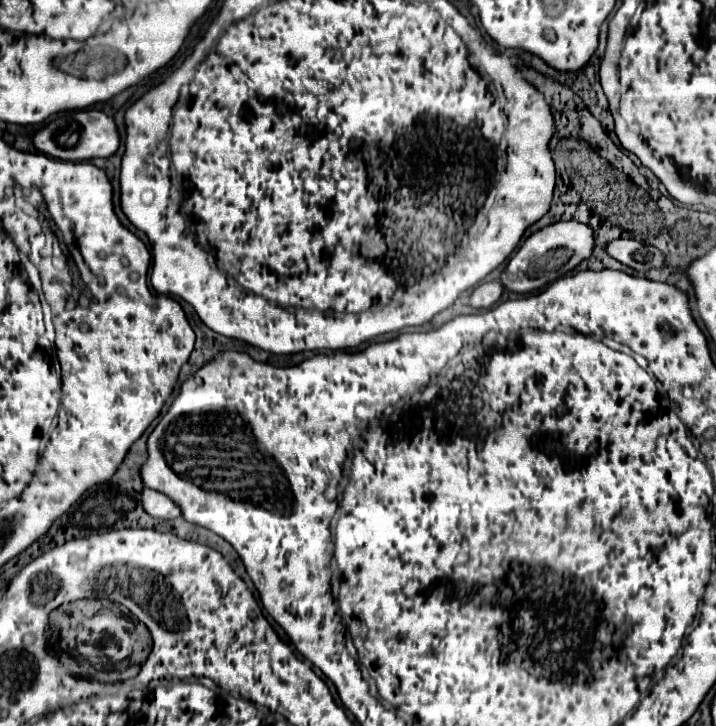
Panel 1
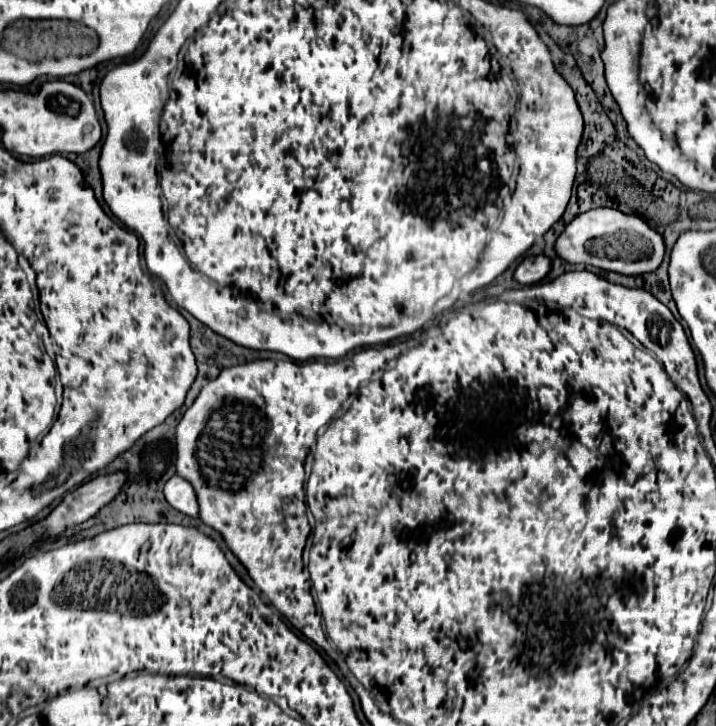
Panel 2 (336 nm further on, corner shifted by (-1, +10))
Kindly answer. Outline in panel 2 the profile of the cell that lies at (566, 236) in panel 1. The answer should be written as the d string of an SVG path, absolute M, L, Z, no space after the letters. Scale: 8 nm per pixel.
M595 208L579 214L559 236L557 254L571 264L591 264L627 276L655 272L665 256L665 240L641 216L623 214L615 208Z

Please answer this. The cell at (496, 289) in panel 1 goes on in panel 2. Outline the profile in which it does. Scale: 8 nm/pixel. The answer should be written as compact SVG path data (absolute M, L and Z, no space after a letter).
M539 254L539 256L527 256L515 270L515 280L521 284L537 284L551 272L551 258Z

